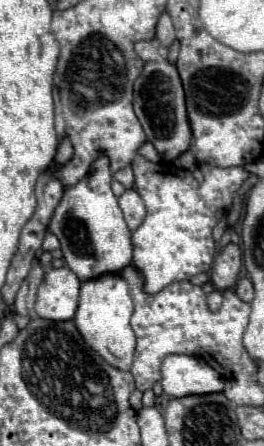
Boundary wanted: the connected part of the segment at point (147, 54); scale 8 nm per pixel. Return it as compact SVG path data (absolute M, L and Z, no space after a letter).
M138 41L134 47L136 47L136 53L138 53L144 61L152 61L152 59L158 57L156 47L154 47L152 41Z

